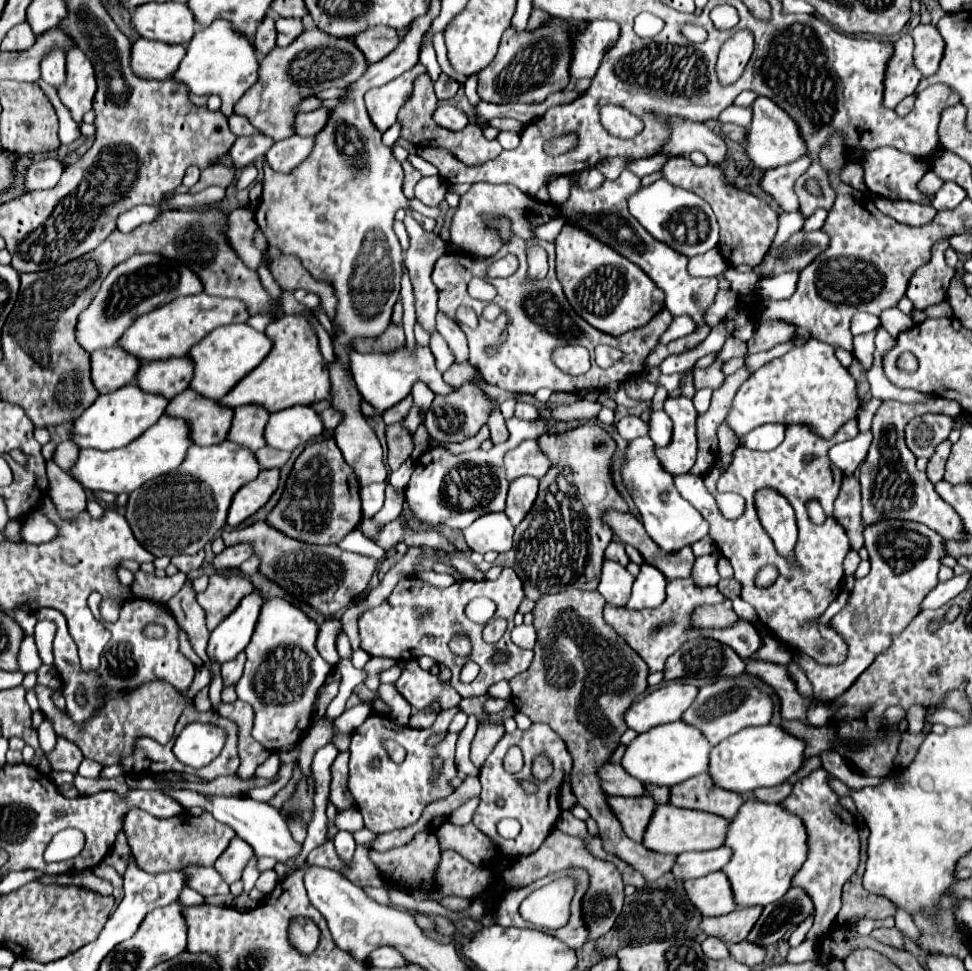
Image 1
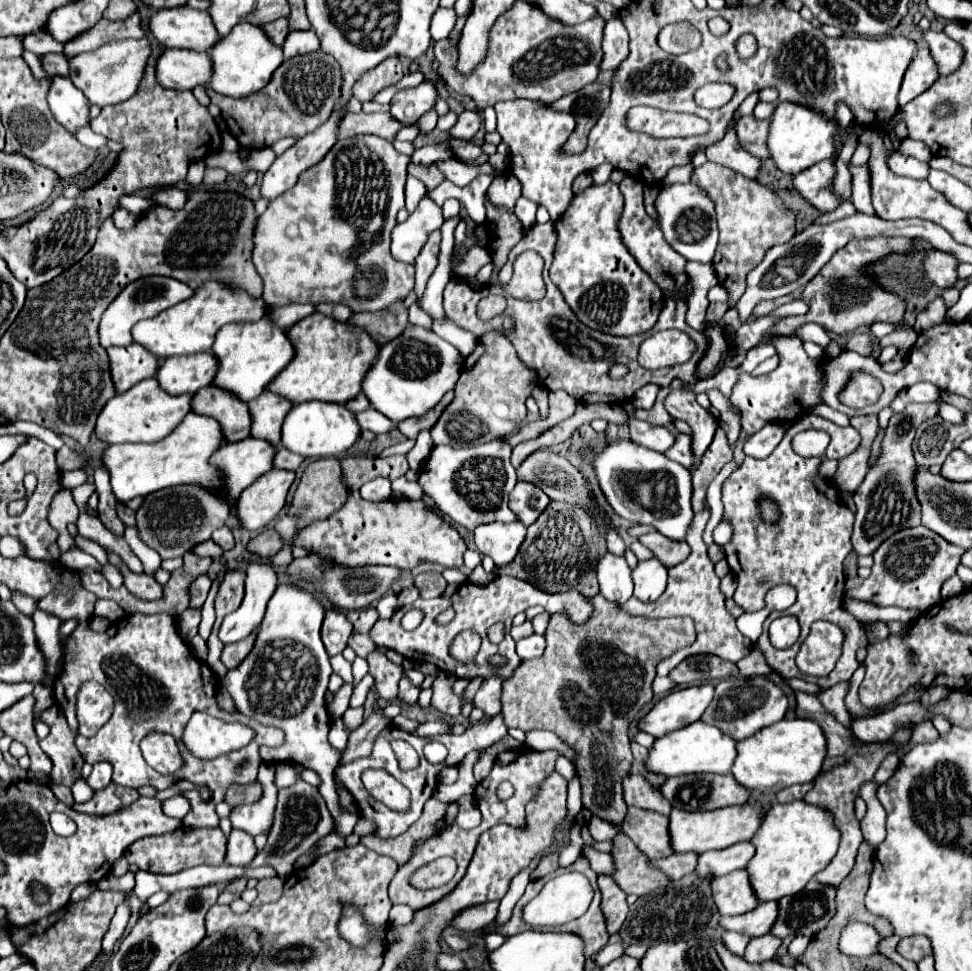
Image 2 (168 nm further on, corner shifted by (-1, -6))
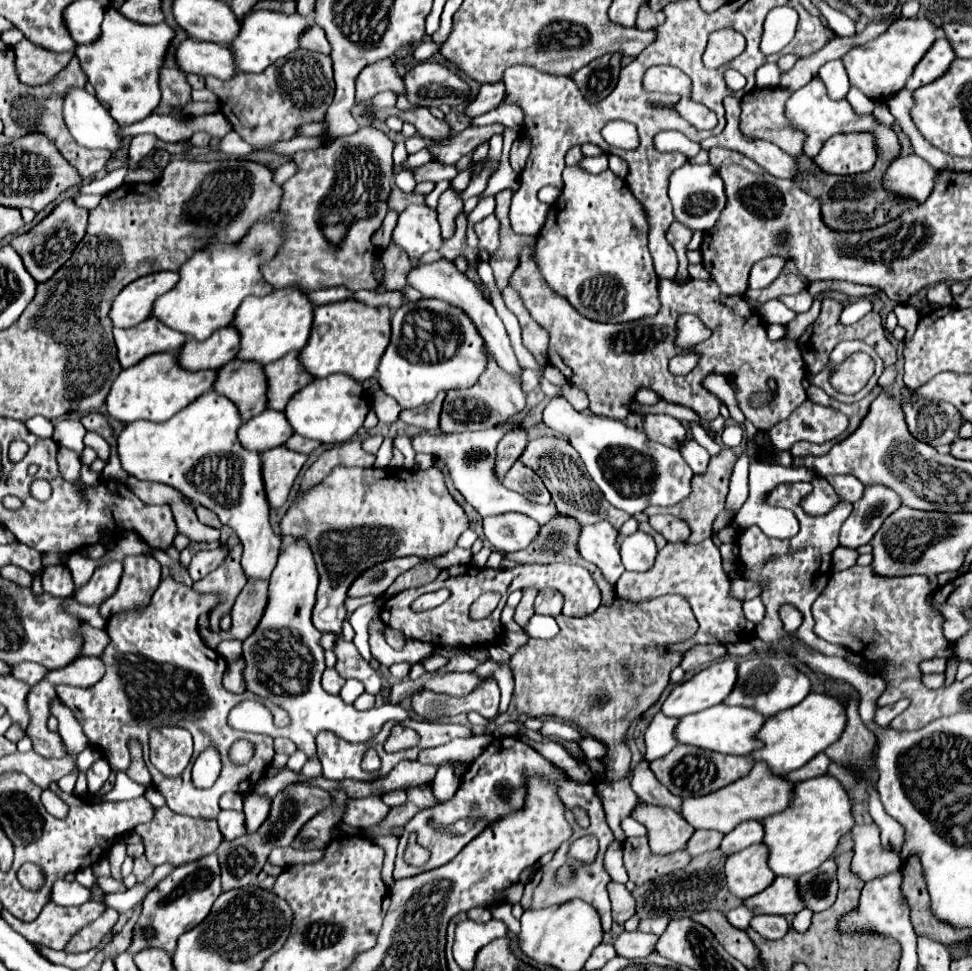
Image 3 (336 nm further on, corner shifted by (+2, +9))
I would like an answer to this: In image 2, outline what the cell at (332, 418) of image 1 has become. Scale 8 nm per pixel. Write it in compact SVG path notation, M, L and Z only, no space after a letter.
M374 407L362 411L356 415L360 429L368 429L372 433L388 433L394 425L390 419L386 419L382 413L378 413Z

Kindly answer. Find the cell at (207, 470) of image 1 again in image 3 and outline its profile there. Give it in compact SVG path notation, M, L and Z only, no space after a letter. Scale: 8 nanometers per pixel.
M265 410L259 416L245 422L239 430L239 440L249 450L265 452L269 448L283 446L293 436L293 428L285 418L285 412Z

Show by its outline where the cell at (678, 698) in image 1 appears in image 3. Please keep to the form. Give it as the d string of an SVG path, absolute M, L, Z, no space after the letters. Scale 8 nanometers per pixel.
M733 658L721 660L701 670L685 684L675 686L667 700L663 702L661 710L667 716L681 718L717 706L733 692L735 682L737 682L737 660Z

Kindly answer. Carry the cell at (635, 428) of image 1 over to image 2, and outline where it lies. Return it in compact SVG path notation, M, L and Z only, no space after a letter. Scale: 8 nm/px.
M630 419L630 439L638 445L644 445L648 449L654 449L658 453L664 453L672 445L672 431L660 425L650 425L640 419Z

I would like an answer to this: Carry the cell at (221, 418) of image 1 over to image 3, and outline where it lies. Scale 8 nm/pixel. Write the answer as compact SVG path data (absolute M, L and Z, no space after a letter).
M231 360L219 370L215 392L235 400L241 418L247 422L267 408L267 374L265 368L253 360Z

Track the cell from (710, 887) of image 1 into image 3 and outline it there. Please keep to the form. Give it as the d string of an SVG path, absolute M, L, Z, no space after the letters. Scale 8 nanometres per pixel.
M753 844L737 854L731 854L725 864L729 890L739 898L751 898L765 890L775 874L767 866L769 850L765 844Z

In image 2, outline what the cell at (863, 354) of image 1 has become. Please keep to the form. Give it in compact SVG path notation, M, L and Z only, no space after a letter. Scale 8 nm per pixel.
M906 325L906 327L902 327L902 329L896 329L896 331L892 331L890 335L882 337L878 345L880 345L880 347L895 345L900 350L903 349L908 351L910 350L910 347L914 345L916 337L918 337L916 329L914 329L912 325Z

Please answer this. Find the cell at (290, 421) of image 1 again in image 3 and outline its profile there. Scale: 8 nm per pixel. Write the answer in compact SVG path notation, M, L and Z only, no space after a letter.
M331 374L327 378L313 380L313 384L307 384L301 392L297 392L285 408L285 416L293 424L293 430L297 434L321 440L325 444L347 442L363 426L367 412L367 392L363 390L361 382L357 382L349 374Z

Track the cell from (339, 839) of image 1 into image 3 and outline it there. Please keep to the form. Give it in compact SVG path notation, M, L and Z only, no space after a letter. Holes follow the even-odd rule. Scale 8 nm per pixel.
M295 538L277 560L277 566L269 580L269 604L265 616L257 630L243 642L245 658L245 682L247 690L259 698L269 698L271 702L285 708L291 716L289 732L281 736L291 738L299 750L307 756L313 756L317 732L331 730L343 740L361 742L371 740L387 720L403 722L409 718L409 712L399 704L383 704L371 710L359 712L351 704L345 704L341 696L327 694L321 688L321 674L325 670L323 648L319 646L321 632L311 622L311 610L315 606L315 592L319 584L319 574L315 568L313 552L305 538ZM285 638L285 640L283 640ZM267 654L275 656L267 656Z

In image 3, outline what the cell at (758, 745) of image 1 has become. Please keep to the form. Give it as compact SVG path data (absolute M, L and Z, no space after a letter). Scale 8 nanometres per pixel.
M811 692L801 704L779 712L767 720L767 724L757 734L757 738L765 742L765 748L761 748L761 752L753 752L753 760L763 760L775 774L785 776L805 766L813 756L825 752L827 746L837 742L845 730L845 722L845 706L835 696Z

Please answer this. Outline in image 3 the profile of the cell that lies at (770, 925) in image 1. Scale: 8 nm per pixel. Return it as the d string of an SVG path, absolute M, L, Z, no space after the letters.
M829 858L825 864L813 872L799 878L799 892L807 908L813 912L823 912L831 908L837 900L837 862Z

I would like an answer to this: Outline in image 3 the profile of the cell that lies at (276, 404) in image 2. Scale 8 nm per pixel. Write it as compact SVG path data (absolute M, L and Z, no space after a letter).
M289 352L283 358L269 362L265 366L269 376L269 392L267 392L267 408L285 410L289 398L313 382L313 376L299 362L299 352Z

